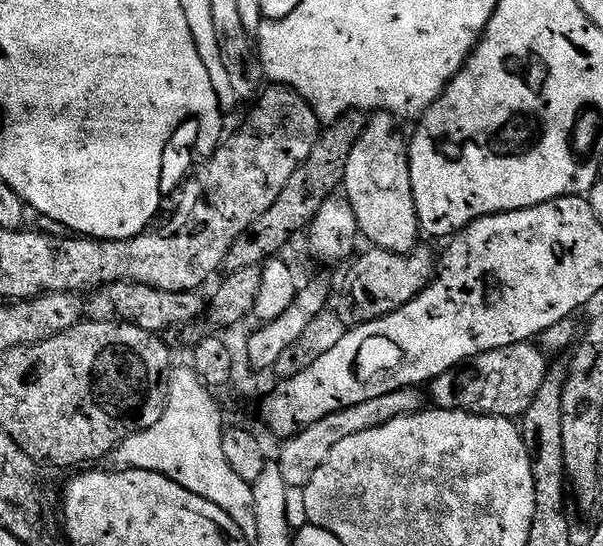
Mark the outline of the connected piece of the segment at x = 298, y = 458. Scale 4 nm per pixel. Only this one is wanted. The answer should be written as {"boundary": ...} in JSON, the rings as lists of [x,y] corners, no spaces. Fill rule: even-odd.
{"boundary":[[[410,387],[391,391],[391,395],[379,395],[379,399],[367,399],[367,403],[355,403],[355,407],[347,407],[343,411],[335,411],[335,415],[327,415],[327,419],[319,419],[319,423],[311,423],[284,442],[281,454],[275,457],[275,464],[279,471],[283,471],[283,483],[287,483],[290,490],[304,490],[305,485],[323,467],[327,455],[347,435],[359,435],[359,431],[371,431],[371,427],[383,427],[383,423],[391,423],[391,419],[406,417],[412,413],[422,412],[426,408],[426,390],[421,387]]]}

